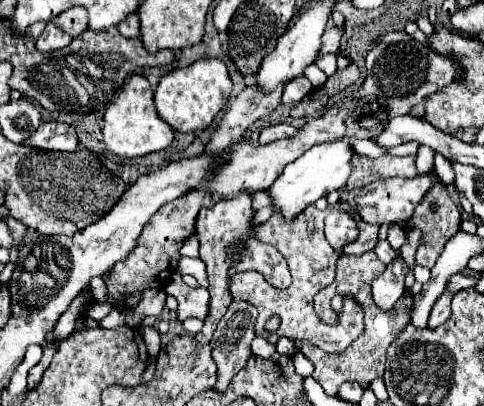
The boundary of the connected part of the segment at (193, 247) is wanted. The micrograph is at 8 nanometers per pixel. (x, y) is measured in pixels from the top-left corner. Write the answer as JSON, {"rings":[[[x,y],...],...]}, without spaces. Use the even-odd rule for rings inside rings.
{"rings":[[[195,236],[187,238],[187,242],[181,248],[181,256],[191,256],[191,258],[199,258],[199,242]]]}

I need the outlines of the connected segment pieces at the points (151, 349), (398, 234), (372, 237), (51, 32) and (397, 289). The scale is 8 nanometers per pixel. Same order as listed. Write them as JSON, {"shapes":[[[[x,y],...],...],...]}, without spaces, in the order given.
{"shapes":[[[[143,326],[141,328],[141,336],[147,344],[147,352],[151,358],[155,358],[159,354],[159,348],[161,348],[161,342],[159,342],[159,332],[153,328],[153,326]]],[[[393,224],[393,226],[389,228],[389,234],[387,234],[387,242],[391,244],[391,248],[393,248],[393,250],[399,250],[399,248],[403,246],[403,242],[405,242],[405,230],[403,230],[401,226]]],[[[361,218],[357,220],[357,224],[363,224],[363,234],[359,234],[359,238],[357,238],[353,244],[349,244],[349,246],[345,248],[345,252],[343,252],[343,254],[355,254],[355,256],[361,256],[361,254],[365,254],[365,252],[373,250],[373,248],[375,248],[375,244],[377,244],[379,226],[377,226],[377,224],[361,222]]],[[[47,22],[45,30],[43,30],[41,36],[37,38],[35,46],[37,46],[37,50],[41,50],[41,52],[51,52],[51,50],[61,50],[61,48],[65,48],[69,42],[71,42],[71,36],[69,36],[67,32],[59,30],[53,22]]],[[[397,256],[387,268],[385,272],[373,280],[371,284],[371,294],[373,294],[373,302],[381,308],[381,310],[391,310],[395,306],[395,302],[405,294],[405,276],[409,272],[407,262]]]]}

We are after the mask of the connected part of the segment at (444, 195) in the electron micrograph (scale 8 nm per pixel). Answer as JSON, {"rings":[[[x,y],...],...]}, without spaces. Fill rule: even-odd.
{"rings":[[[437,182],[417,206],[411,224],[423,232],[423,240],[417,248],[417,264],[431,268],[441,256],[445,242],[455,236],[459,228],[457,204],[441,182]],[[431,204],[435,204],[437,210],[431,210]]]}

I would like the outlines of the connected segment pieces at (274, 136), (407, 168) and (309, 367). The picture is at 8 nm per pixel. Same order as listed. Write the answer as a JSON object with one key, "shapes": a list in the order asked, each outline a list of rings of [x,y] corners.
{"shapes":[[[[275,124],[275,126],[261,130],[259,144],[269,144],[269,142],[275,142],[281,138],[291,138],[295,132],[297,132],[297,128],[293,128],[291,124]]],[[[383,154],[379,158],[367,158],[367,156],[353,156],[353,174],[349,176],[347,188],[361,188],[363,184],[369,184],[377,178],[393,178],[393,176],[405,176],[415,178],[415,156],[389,156]]],[[[297,352],[292,356],[292,360],[296,372],[303,378],[309,377],[313,373],[313,364],[301,352]]]]}

